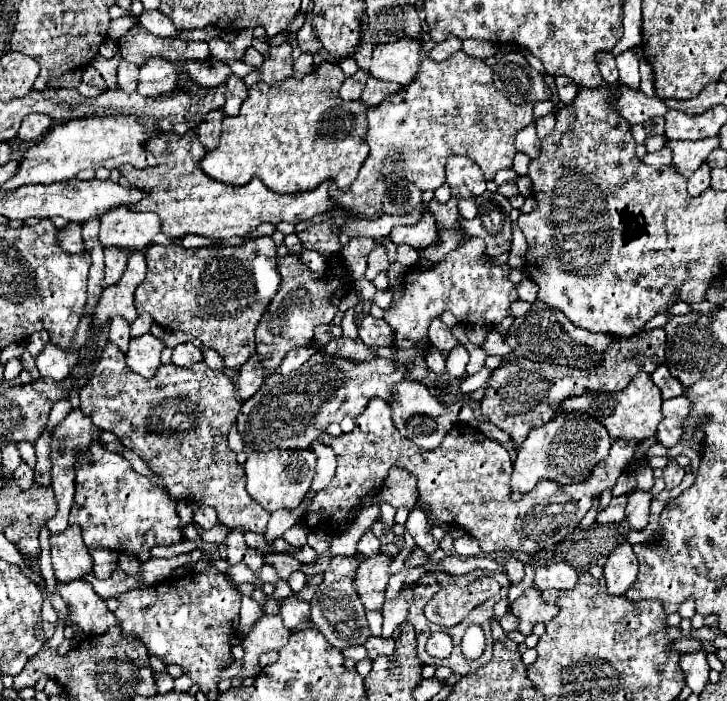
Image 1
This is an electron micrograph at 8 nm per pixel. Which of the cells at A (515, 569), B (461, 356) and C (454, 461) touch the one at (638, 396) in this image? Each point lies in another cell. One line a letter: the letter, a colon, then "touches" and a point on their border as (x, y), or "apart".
A: apart
B: apart
C: touches (626, 439)

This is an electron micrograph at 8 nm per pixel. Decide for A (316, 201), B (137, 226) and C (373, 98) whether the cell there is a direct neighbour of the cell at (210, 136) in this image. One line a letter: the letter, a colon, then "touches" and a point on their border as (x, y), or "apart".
A: touches (200, 140)
B: apart
C: apart

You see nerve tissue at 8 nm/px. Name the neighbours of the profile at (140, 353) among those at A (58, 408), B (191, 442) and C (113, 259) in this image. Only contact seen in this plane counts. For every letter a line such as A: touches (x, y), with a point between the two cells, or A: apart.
A: apart
B: touches (136, 372)
C: apart

